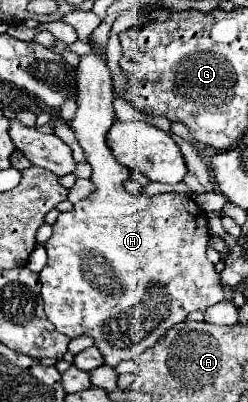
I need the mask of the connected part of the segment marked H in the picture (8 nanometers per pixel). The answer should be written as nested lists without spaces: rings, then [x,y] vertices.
[[[89,40],[89,44],[93,52],[81,56],[77,68],[77,112],[71,120],[71,130],[91,166],[91,182],[95,190],[77,202],[71,212],[59,214],[53,234],[45,244],[47,264],[39,272],[39,278],[43,282],[41,298],[47,320],[69,338],[91,336],[95,346],[101,348],[105,364],[115,368],[121,360],[131,360],[151,348],[171,326],[183,322],[189,312],[205,312],[209,306],[225,300],[225,288],[221,286],[215,266],[205,256],[209,246],[207,214],[189,196],[177,192],[131,196],[123,187],[130,170],[115,162],[105,142],[105,136],[115,122],[111,70],[101,50],[95,48],[95,42]]]

